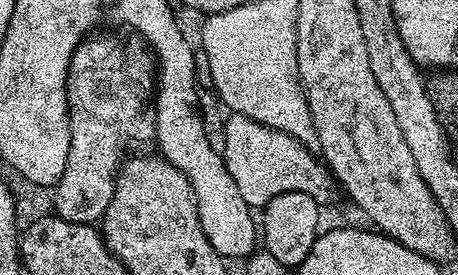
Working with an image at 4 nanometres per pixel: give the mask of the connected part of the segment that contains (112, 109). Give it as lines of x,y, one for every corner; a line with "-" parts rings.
89,35
74,50
66,78
68,121
70,122
70,154
66,170
51,193
55,215
66,222
95,225
103,221
116,189
116,174
120,171
120,148
155,141
156,110
154,107
154,56
139,39
123,40
120,36

